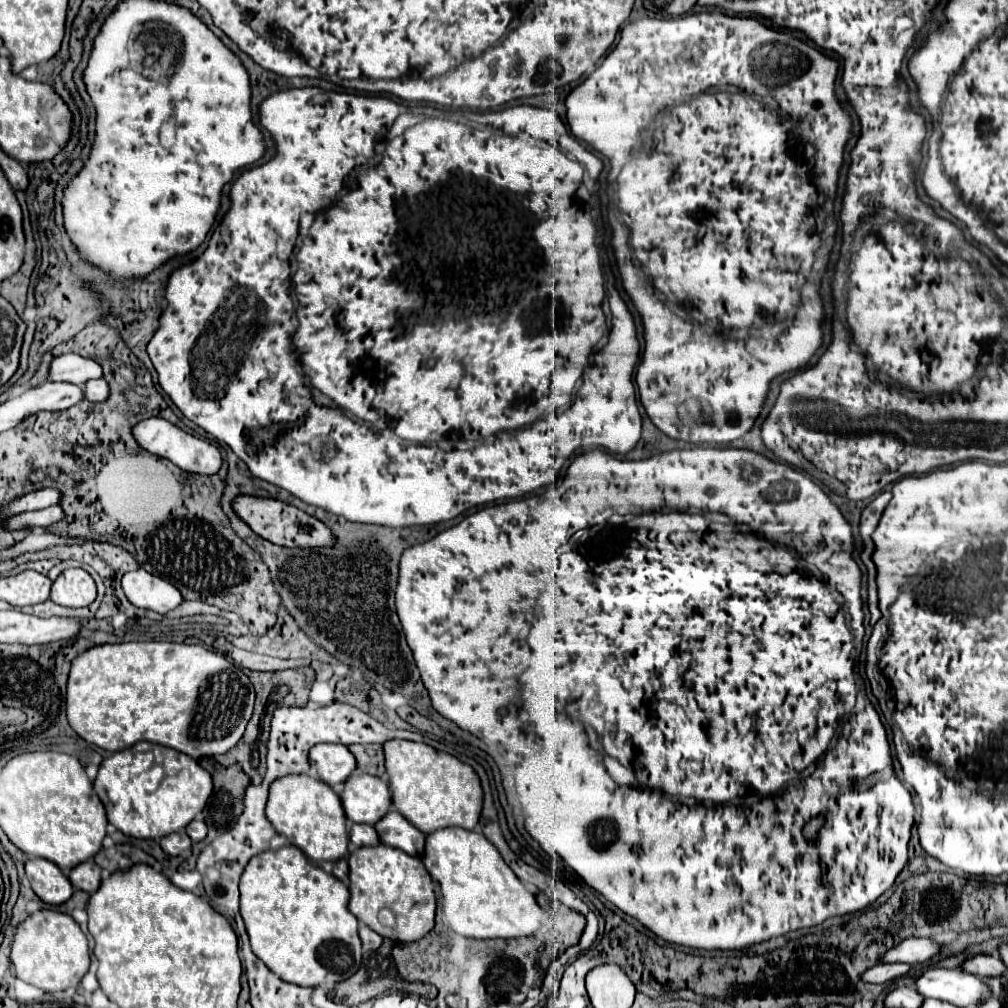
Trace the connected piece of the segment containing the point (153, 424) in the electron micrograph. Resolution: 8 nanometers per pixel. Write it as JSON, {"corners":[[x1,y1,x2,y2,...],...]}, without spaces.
{"corners":[[148,418,148,420,142,420,140,424,134,426,132,430,136,442,152,452,152,454,158,454,162,458,168,458,170,462,174,462,176,466,180,466,182,470,186,472,196,472,196,474,214,474,218,472,218,468,222,466,222,456,218,452,216,445,211,444,210,441,201,438,194,438,192,434,186,434,184,430,176,428,174,424,170,424,168,420,164,418]]}

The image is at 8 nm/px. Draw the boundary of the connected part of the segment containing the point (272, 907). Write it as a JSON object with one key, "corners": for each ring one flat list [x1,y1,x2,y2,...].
{"corners":[[282,846,254,856,240,878,240,914,250,936,252,952,274,972,278,978,298,986,334,984,356,974,362,958,362,944,358,938,358,920,348,910,348,888,314,866,296,846]]}

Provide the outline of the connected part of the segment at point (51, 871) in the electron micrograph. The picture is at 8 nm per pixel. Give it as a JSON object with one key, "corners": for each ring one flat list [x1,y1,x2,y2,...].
{"corners":[[30,858,26,862,26,876,28,876,30,886,36,892,36,896,42,902,52,904,52,906,66,902,74,892,70,880,50,860]]}

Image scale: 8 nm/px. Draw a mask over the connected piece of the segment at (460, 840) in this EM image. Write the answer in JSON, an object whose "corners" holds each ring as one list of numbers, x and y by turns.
{"corners":[[442,828,426,836,422,862,440,882,442,908,452,930,466,938,520,938,542,926,544,912,516,874,506,866,498,850,474,830]]}

